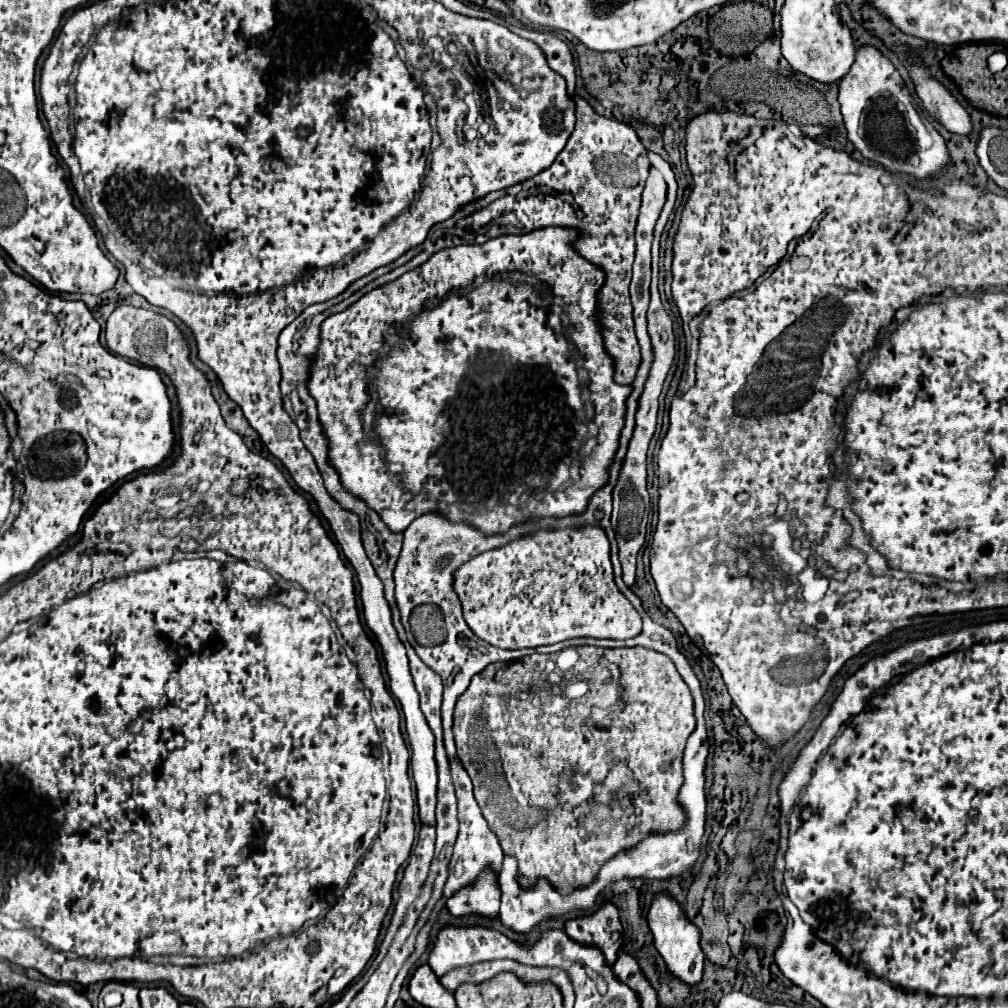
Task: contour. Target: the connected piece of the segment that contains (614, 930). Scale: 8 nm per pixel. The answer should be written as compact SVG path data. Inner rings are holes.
M606 901L594 913L566 921L566 933L580 943L592 943L602 949L604 957L614 963L616 953L622 947L622 925L618 909Z

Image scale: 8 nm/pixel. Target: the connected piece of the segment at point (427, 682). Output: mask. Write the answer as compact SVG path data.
M406 645L408 651L408 659L410 659L410 671L414 677L414 685L420 693L420 707L422 713L426 715L426 721L436 737L436 745L440 745L440 749L444 749L442 743L442 721L440 721L440 705L442 705L442 679L440 675L436 675L432 669L428 669L418 655L414 653L414 649L410 645Z

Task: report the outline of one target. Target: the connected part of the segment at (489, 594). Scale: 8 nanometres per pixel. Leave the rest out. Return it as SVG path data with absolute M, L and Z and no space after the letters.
M600 527L538 531L500 549L478 555L454 571L454 589L460 597L468 627L486 643L500 649L552 645L574 637L630 639L640 633L640 615L618 591L612 577L610 545Z

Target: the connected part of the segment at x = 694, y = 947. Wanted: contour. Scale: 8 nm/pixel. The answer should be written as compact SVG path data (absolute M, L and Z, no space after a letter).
M656 893L648 909L648 925L654 935L654 945L658 953L664 957L670 973L688 985L696 985L702 977L702 967L704 967L704 953L700 949L700 931L686 917L680 903L674 897L668 897L668 893Z

